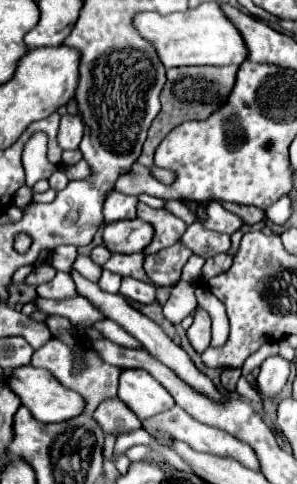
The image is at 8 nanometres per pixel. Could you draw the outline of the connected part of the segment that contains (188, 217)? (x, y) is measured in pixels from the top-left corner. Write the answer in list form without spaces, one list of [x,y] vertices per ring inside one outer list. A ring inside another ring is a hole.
[[[164,200],[164,210],[172,212],[174,216],[182,218],[182,220],[188,222],[188,224],[192,224],[192,222],[196,220],[196,216],[194,216],[194,214],[180,202],[180,200]]]

